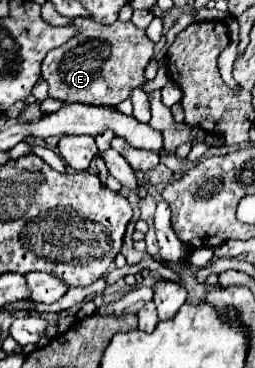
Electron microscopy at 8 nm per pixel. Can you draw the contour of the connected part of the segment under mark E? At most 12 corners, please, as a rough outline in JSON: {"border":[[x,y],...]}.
{"border":[[74,18],[50,50],[52,98],[116,106],[146,80],[146,30]]}

